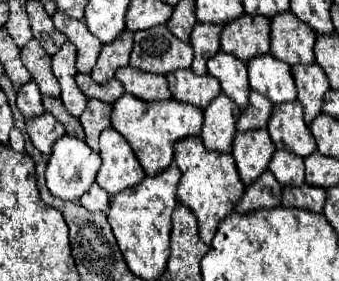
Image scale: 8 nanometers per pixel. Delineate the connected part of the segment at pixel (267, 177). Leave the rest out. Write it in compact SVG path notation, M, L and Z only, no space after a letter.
M264 171L254 185L248 185L240 203L236 203L236 213L250 213L256 209L272 209L278 207L282 199L282 185L270 171Z

